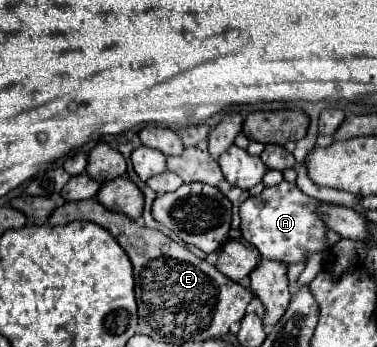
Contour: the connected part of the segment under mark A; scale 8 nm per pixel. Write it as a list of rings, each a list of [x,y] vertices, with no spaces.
[[[283,180],[277,186],[265,188],[259,196],[251,196],[241,204],[241,234],[253,244],[263,258],[279,260],[285,264],[301,262],[309,252],[319,252],[327,246],[325,230],[327,226],[317,216],[319,200],[305,196],[295,182]]]

